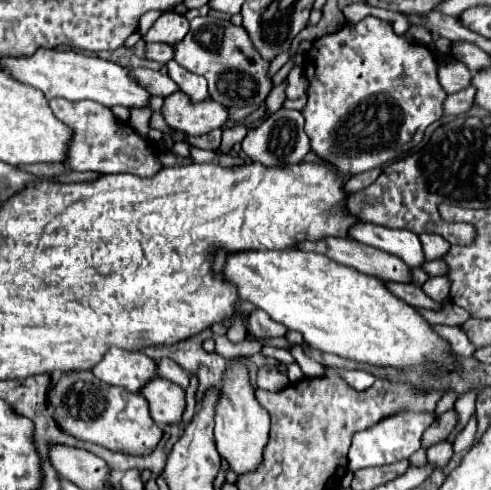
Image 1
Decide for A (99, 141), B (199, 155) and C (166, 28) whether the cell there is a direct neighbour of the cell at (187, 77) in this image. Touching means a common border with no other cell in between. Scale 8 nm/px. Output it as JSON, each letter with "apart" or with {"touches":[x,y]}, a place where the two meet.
{"A":"apart","B":"apart","C":"apart"}

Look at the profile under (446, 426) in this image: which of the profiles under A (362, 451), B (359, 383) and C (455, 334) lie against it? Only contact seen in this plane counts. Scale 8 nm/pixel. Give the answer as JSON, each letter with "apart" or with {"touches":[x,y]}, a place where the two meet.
{"A":{"touches":[424,431]},"B":"apart","C":"apart"}

